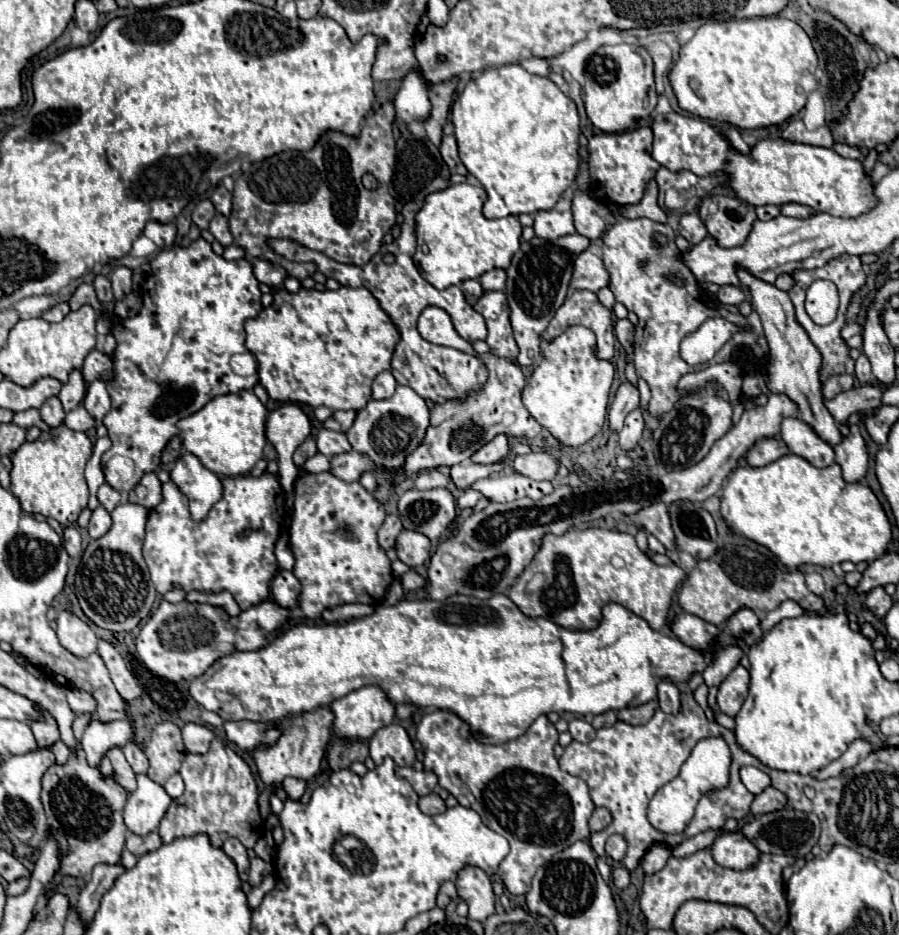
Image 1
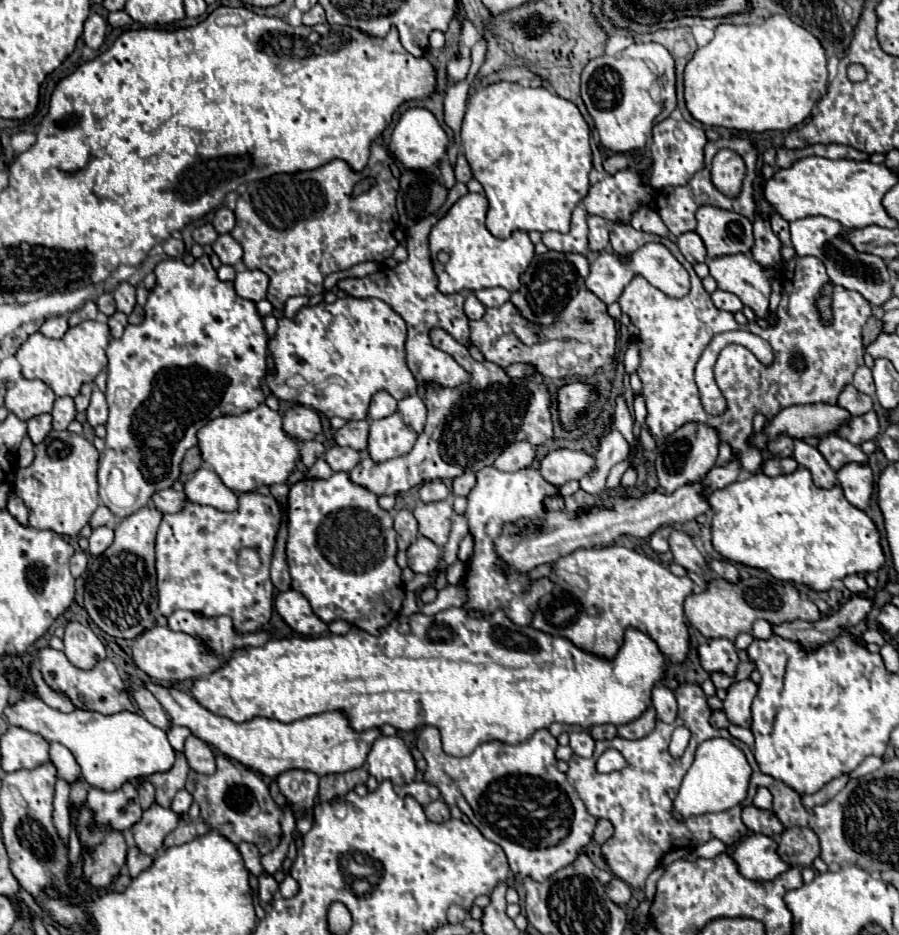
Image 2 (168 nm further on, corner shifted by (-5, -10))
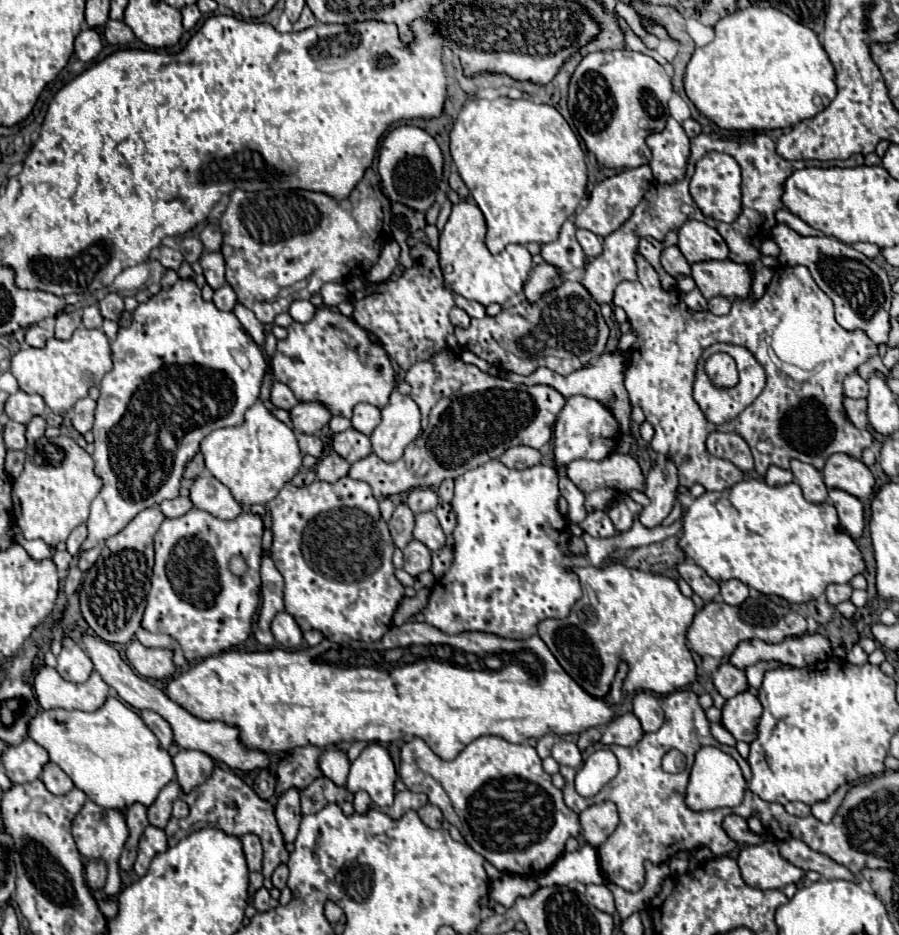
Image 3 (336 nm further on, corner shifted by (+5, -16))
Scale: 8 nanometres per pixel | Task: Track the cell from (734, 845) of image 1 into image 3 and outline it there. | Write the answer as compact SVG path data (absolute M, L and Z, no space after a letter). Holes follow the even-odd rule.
M762 842L748 846L740 852L738 864L746 884L754 888L778 888L786 884L798 884L804 878L804 870L790 864L780 856L778 842Z

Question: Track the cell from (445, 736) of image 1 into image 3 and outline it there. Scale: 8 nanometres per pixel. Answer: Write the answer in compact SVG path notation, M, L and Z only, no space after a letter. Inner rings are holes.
M482 736L470 742L454 760L442 760L428 748L426 742L422 742L420 738L414 738L414 740L408 740L401 748L400 778L410 792L424 792L428 800L444 812L444 818L450 824L460 828L468 846L476 850L480 856L484 856L500 872L514 872L520 876L538 876L554 864L558 854L564 852L566 840L570 836L580 834L578 814L566 808L562 800L562 792L554 788L550 776L542 770L542 760L538 758L536 750L528 744L512 744L498 736Z

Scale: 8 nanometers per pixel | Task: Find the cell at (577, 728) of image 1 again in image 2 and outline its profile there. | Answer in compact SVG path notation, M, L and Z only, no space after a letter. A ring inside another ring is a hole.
M570 732L570 748L582 758L592 758L594 738L588 732Z

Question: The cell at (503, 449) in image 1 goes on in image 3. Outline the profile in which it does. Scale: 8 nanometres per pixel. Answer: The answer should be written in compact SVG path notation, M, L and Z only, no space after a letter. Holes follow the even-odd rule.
M514 446L514 448L508 448L502 456L500 456L500 462L506 464L508 468L530 468L530 466L536 466L540 464L540 452L536 448L530 448L530 446Z

